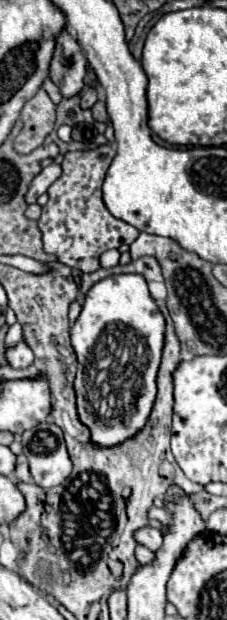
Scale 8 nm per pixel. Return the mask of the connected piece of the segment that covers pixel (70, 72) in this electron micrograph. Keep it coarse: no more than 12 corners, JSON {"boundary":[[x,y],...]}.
{"boundary":[[64,30],[56,42],[50,78],[62,96],[82,90],[86,56]]}

